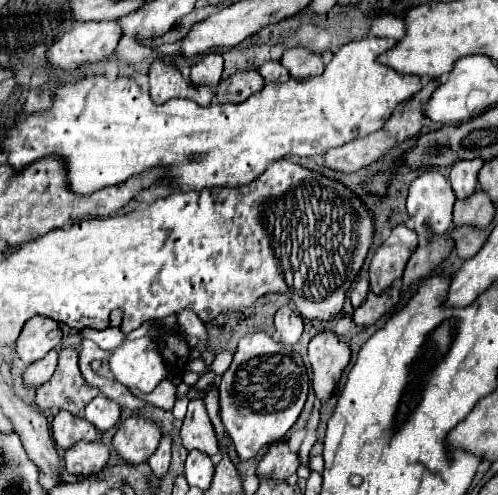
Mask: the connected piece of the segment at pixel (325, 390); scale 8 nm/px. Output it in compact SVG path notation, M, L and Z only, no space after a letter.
M324 330L310 340L308 358L312 364L312 386L316 398L328 400L350 362L350 348L336 332Z

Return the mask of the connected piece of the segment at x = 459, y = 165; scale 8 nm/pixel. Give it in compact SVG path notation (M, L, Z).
M474 158L474 160L460 160L452 166L450 172L450 184L454 194L464 200L468 196L472 196L476 192L478 186L478 170L482 168L482 160Z

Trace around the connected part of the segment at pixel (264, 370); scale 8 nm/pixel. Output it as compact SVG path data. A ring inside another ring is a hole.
M254 332L240 340L234 360L222 382L220 392L220 416L240 460L254 458L266 444L284 438L284 434L298 420L306 394L308 394L308 374L298 352L286 344L274 342L266 332Z

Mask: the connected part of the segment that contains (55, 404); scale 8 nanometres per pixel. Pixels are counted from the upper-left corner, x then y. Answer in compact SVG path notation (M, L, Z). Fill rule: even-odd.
M68 346L60 350L58 368L52 378L36 390L36 406L40 410L68 410L78 414L92 398L100 394L90 386L78 368L78 350Z

